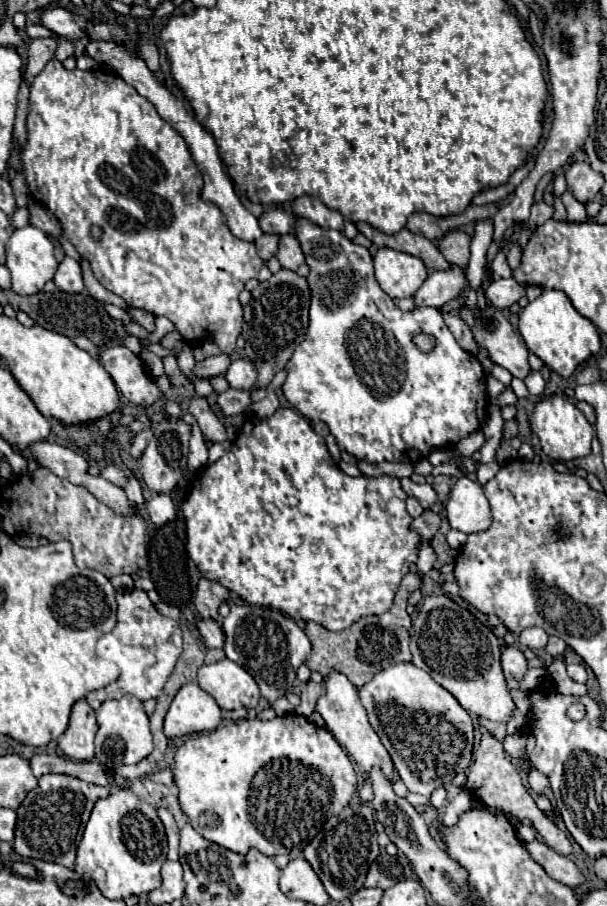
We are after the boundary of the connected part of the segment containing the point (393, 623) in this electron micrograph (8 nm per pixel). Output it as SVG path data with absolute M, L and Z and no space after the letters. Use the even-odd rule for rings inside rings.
M408 573L402 579L402 585L400 585L396 599L394 599L394 605L386 613L374 615L374 617L364 617L358 623L354 623L352 627L338 631L338 633L330 633L328 629L324 629L322 625L318 625L314 621L306 623L304 633L308 635L312 644L312 651L306 664L312 672L320 672L323 675L323 680L316 685L318 687L316 691L308 691L308 689L302 691L302 703L296 707L298 715L310 717L314 713L314 703L320 697L320 691L324 691L324 683L330 671L342 671L348 675L348 679L356 687L362 687L378 673L378 667L386 669L386 667L396 665L396 663L412 661L412 655L408 649L408 645L410 645L408 629L412 627L412 623L410 623L410 615L406 613L406 603L408 603L408 597L420 587L422 587L422 573Z

